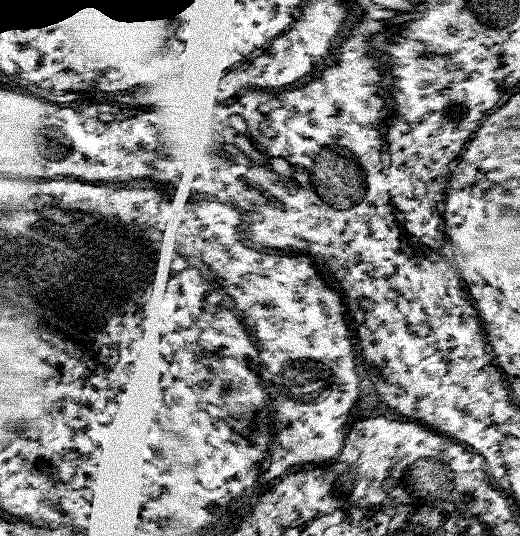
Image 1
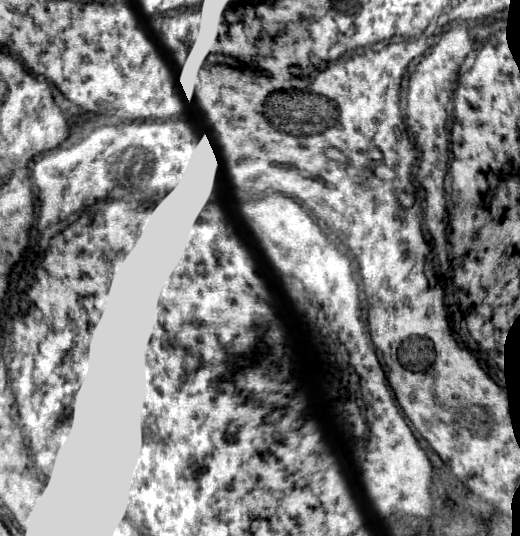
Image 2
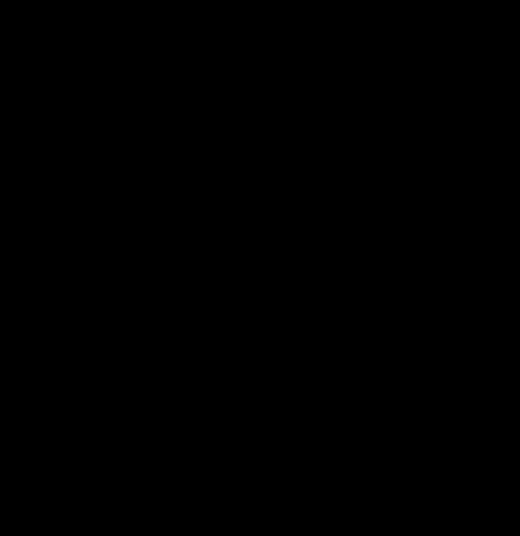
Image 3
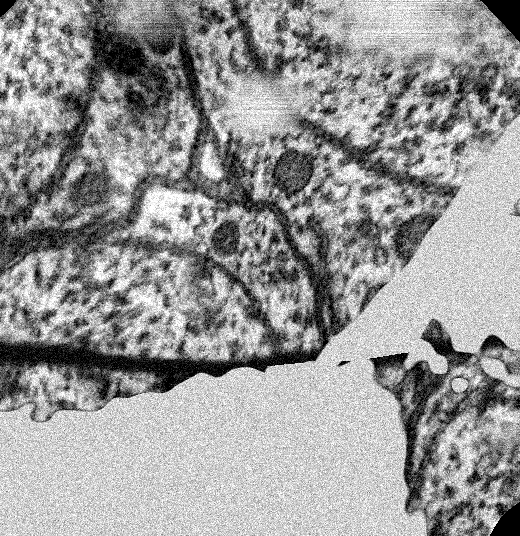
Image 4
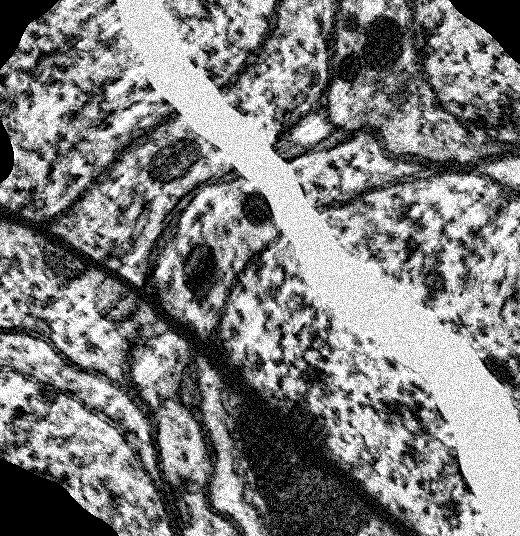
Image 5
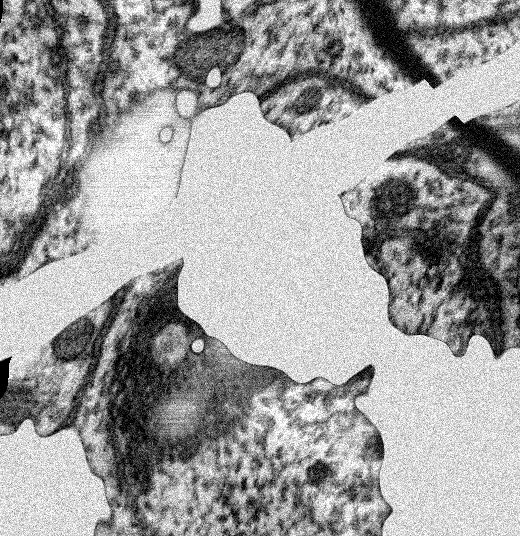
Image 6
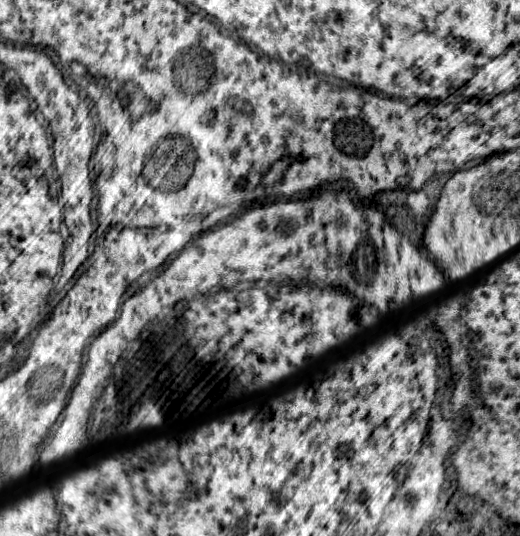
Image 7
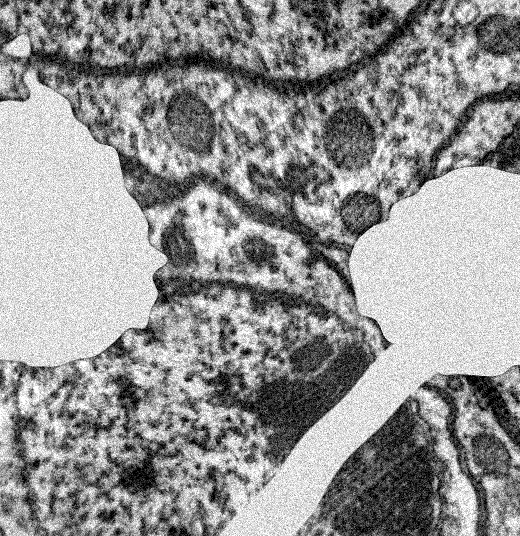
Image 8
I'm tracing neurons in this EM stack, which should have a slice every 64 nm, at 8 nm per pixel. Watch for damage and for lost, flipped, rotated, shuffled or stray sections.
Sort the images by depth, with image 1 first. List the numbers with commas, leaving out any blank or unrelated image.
1, 2, 6, 7, 4, 8, 5

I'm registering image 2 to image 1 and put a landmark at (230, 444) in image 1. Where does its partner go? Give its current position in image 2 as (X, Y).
(87, 265)

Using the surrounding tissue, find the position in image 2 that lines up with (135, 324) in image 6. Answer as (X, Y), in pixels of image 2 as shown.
(351, 365)

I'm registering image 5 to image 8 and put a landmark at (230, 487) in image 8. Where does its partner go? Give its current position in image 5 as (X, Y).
(406, 477)

